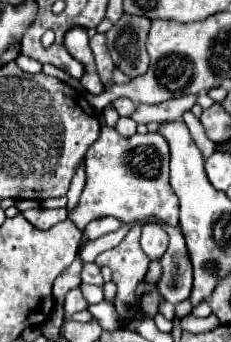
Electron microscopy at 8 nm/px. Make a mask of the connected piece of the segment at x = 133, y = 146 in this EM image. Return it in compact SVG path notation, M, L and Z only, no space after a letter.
M104 126L100 138L86 154L86 186L68 218L80 232L84 232L88 222L104 216L114 216L120 222L156 216L170 222L170 226L178 226L178 196L168 184L168 160L170 150L162 134L148 132L124 138L114 128Z

